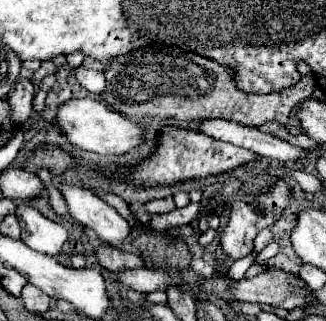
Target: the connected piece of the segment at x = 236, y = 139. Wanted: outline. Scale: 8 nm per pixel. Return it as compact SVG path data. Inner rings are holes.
M202 120L200 130L216 140L226 140L232 144L238 144L240 148L248 148L254 154L280 160L280 162L294 162L298 158L304 158L308 152L282 140L272 134L264 134L258 128L226 122L226 120Z

